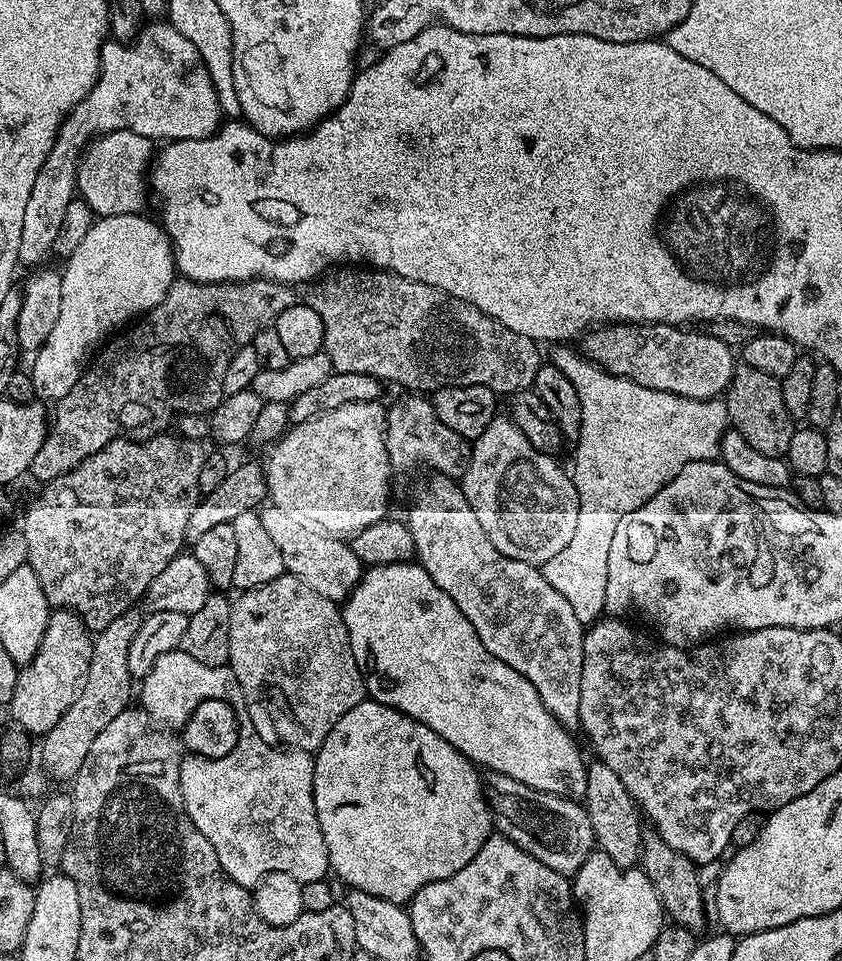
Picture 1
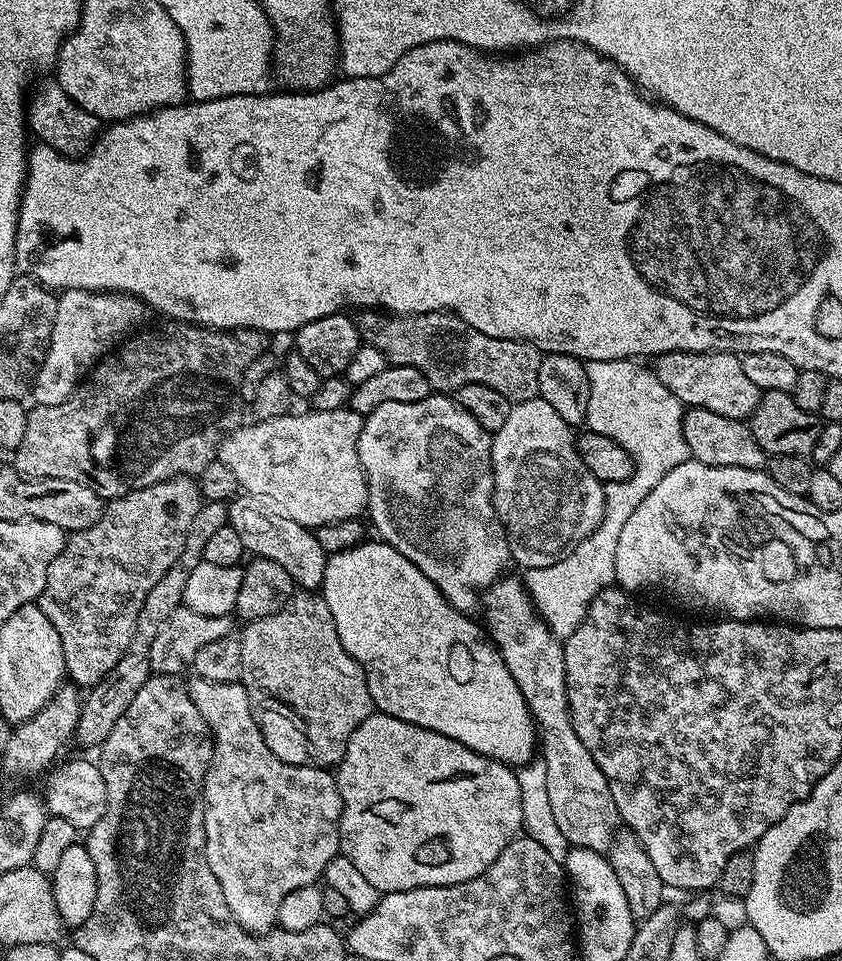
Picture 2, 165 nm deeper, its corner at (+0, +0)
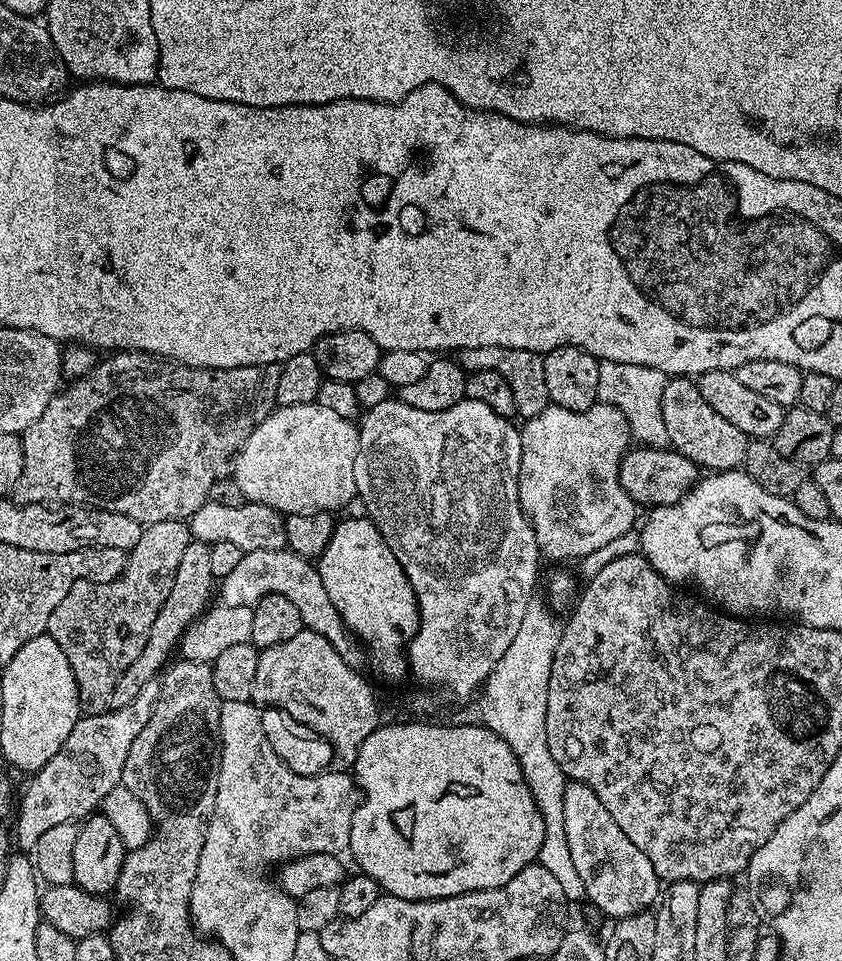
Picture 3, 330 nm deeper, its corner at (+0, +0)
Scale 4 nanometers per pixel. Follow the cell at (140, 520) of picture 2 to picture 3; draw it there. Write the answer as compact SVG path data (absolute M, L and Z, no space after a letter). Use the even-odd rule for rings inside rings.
M183 519L163 520L147 525L141 531L136 545L127 553L128 561L125 564L123 561L122 571L116 579L107 580L105 584L95 584L90 580L74 582L66 598L62 598L54 614L50 614L47 634L65 651L77 680L81 705L85 709L104 710L109 707L118 678L130 666L130 662L134 662L134 658L142 654L142 646L146 646L150 626L154 626L154 618L158 618L162 602L166 602L170 595L170 586L174 586L178 562L182 562L182 553L193 538L191 527Z

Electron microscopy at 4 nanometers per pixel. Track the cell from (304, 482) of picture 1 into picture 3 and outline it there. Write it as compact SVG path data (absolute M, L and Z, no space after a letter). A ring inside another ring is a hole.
M285 404L269 411L260 425L253 427L234 457L234 479L245 501L265 504L278 513L331 512L344 508L358 493L354 482L354 458L360 445L360 429L353 421L326 410L321 404Z

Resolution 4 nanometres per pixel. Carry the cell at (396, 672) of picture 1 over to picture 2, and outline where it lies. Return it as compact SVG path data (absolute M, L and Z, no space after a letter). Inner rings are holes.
M369 539L352 549L329 555L322 595L326 606L330 606L330 614L336 623L338 638L342 642L342 646L355 658L360 669L364 671L375 711L385 712L386 715L398 718L402 722L410 722L414 726L422 726L426 730L434 730L438 734L446 734L446 738L454 738L454 742L462 742L462 746L509 766L523 766L532 763L534 760L532 751L535 748L537 751L538 748L538 729L532 719L532 711L522 698L522 690L518 690L518 682L514 682L514 674L510 674L506 662L500 657L500 649L490 642L485 629L479 623L476 625L470 617L463 616L460 613L463 611L440 591L440 587L430 578L426 578L426 574L422 574L422 570L418 570L418 566L414 566L414 562L410 562L410 558L401 554L392 543L379 544L378 541Z

